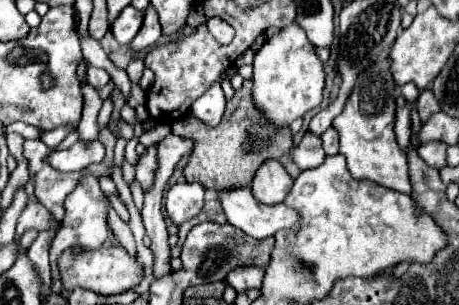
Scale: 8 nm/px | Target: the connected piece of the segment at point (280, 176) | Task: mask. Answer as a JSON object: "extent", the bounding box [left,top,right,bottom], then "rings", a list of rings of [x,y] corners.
{"extent":[252,160,292,204],"rings":[[[278,160],[262,164],[252,180],[252,194],[262,204],[280,204],[292,188],[292,178]]]}

